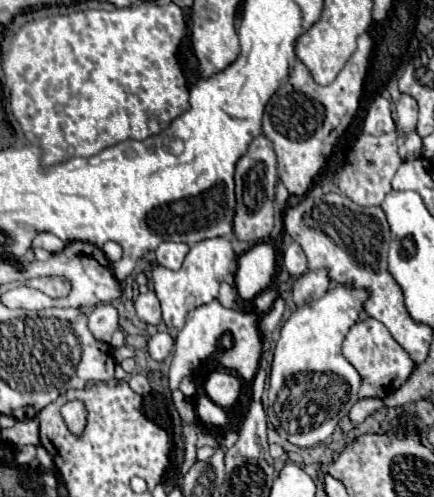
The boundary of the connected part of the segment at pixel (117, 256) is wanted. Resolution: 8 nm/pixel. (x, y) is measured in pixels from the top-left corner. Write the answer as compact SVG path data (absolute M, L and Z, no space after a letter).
M106 243L104 247L102 247L102 251L104 251L104 255L106 255L106 259L110 261L110 263L114 263L114 261L120 261L122 259L122 249L118 243Z

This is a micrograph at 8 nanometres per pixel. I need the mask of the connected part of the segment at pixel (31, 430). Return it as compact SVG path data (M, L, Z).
M36 419L16 421L14 427L2 429L2 439L14 443L16 447L20 447L20 443L38 443L38 421Z

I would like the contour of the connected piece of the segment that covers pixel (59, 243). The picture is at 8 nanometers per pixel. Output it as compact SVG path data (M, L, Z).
M40 233L40 235L32 241L32 247L34 247L34 249L36 249L36 247L42 247L42 249L46 249L46 251L50 251L50 253L60 253L66 245L68 245L68 241L62 241L60 237L56 237L56 235L52 235L52 233Z

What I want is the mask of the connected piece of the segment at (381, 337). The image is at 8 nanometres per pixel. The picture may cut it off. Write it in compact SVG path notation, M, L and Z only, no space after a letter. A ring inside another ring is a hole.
M366 317L360 319L352 325L352 329L348 331L344 345L342 345L342 355L346 357L346 361L360 373L360 391L358 397L386 397L392 391L396 391L412 373L414 369L414 361L410 359L410 355L392 339L390 331L376 319Z

